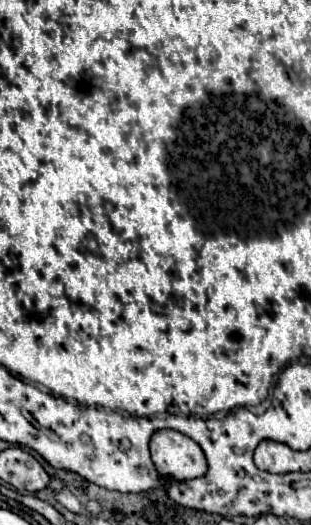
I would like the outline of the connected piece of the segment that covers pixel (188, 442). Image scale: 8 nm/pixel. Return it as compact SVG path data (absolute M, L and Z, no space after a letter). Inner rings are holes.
M159 429L153 433L151 459L159 473L171 475L175 481L203 477L209 469L203 449L187 435L173 429Z

